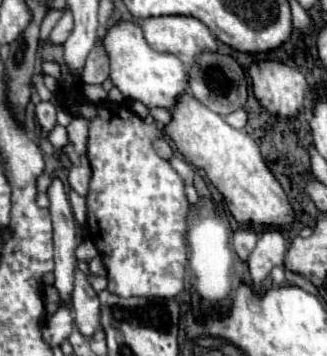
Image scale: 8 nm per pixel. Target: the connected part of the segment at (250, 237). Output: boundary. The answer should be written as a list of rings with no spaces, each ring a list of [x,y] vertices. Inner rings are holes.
[[[254,226],[238,228],[238,230],[234,232],[234,238],[232,238],[232,244],[234,244],[236,254],[238,254],[242,260],[248,260],[250,252],[252,252],[254,246],[256,246],[256,240],[258,240],[258,232],[256,232]]]

